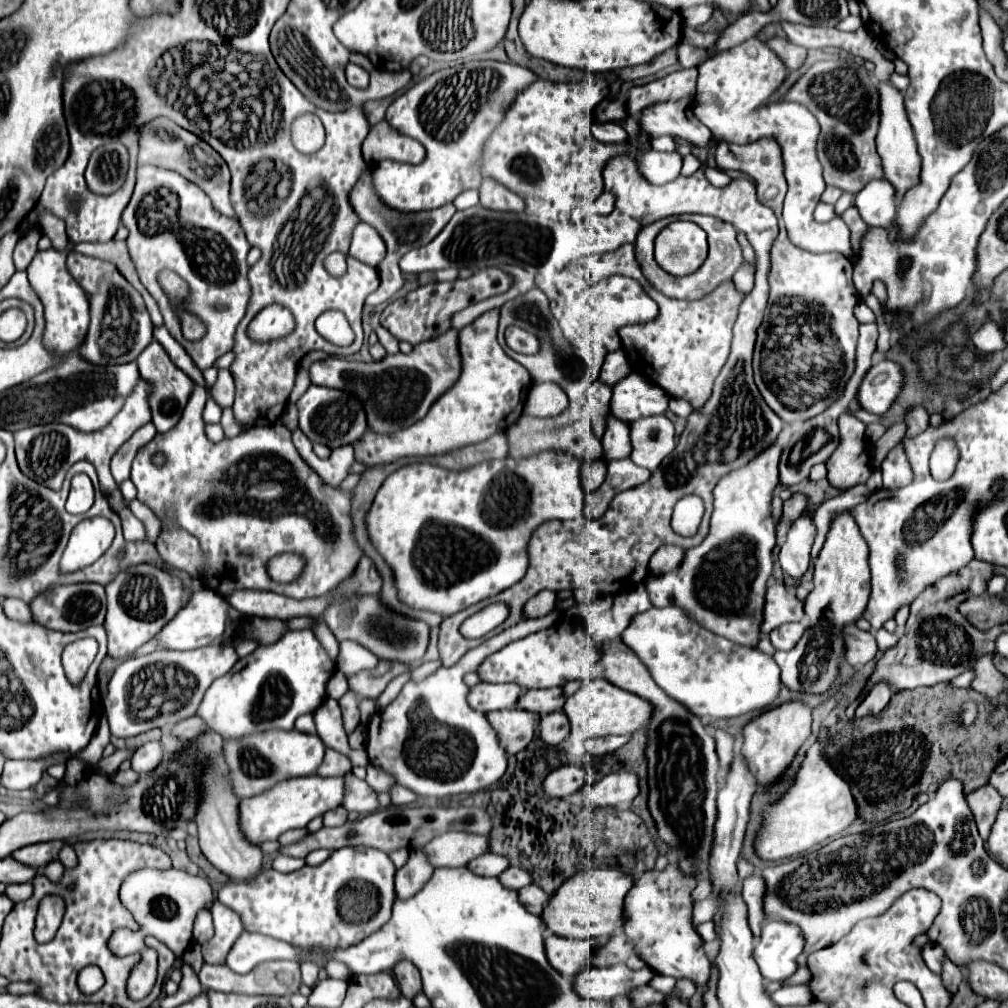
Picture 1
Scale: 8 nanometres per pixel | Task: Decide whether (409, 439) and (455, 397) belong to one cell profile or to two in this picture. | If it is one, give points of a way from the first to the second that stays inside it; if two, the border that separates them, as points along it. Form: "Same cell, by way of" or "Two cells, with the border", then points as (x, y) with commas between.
Same cell, by way of (417, 444), (428, 432)

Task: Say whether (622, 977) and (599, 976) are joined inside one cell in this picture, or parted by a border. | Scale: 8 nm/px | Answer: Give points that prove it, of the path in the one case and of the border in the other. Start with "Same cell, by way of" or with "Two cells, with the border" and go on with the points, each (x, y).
Same cell, by way of (611, 976)

